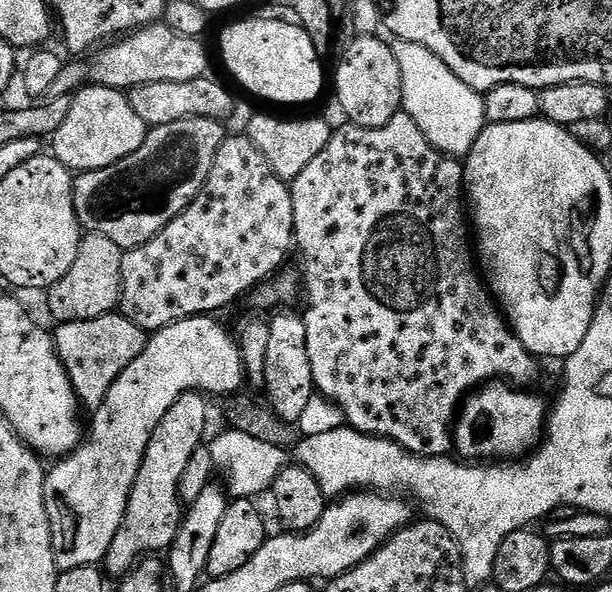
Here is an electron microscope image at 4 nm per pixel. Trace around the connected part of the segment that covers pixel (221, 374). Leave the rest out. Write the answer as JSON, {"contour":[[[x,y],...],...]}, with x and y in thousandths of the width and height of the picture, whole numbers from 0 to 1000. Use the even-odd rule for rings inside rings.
{"contour":[[[328,532],[324,535],[306,535],[296,542],[288,542],[281,549],[273,549],[268,556],[253,557],[237,574],[235,591],[225,600],[225,606],[219,606],[219,613],[212,613],[212,620],[206,620],[206,627],[199,627],[199,633],[193,633],[193,640],[186,640],[186,647],[180,654],[180,660],[173,660],[173,667],[167,674],[167,681],[149,699],[150,720],[142,720],[141,736],[132,743],[131,750],[111,767],[109,772],[96,774],[90,780],[92,785],[77,794],[72,801],[72,841],[75,843],[75,870],[82,877],[82,897],[85,899],[85,929],[88,931],[88,944],[92,946],[93,963],[103,965],[119,961],[121,958],[141,958],[142,954],[162,956],[170,946],[173,931],[180,931],[180,917],[186,917],[186,904],[193,904],[193,890],[199,890],[199,877],[206,870],[206,856],[212,843],[212,829],[219,823],[219,809],[225,802],[225,796],[232,789],[232,775],[239,769],[239,755],[245,748],[250,728],[258,721],[258,715],[265,715],[265,701],[271,701],[271,694],[278,694],[278,688],[284,688],[284,681],[301,664],[317,664],[325,660],[328,666],[340,664],[366,664],[364,667],[386,667],[400,655],[402,642],[399,632],[397,610],[392,605],[392,590],[387,583],[387,571],[364,549],[363,544],[353,542],[351,534]]]}

